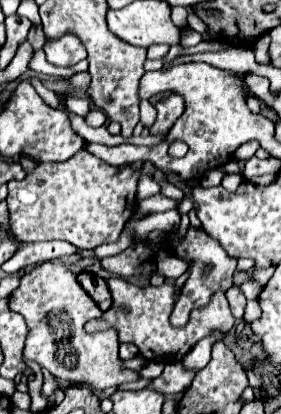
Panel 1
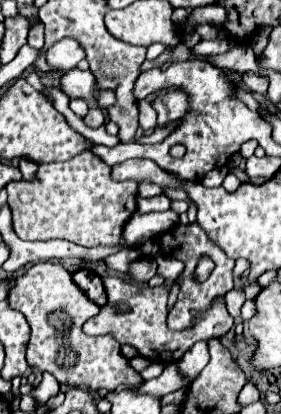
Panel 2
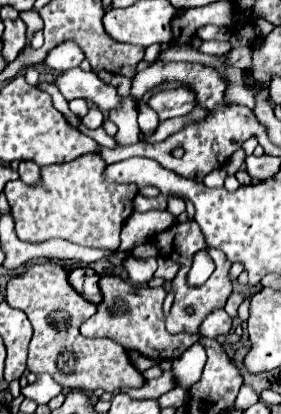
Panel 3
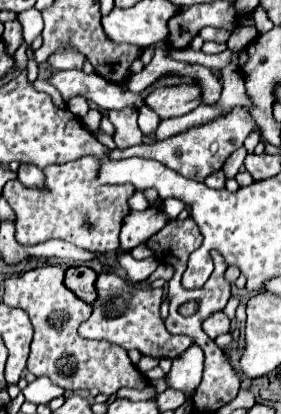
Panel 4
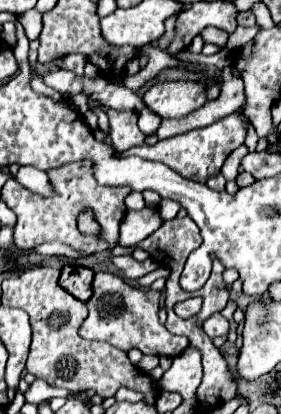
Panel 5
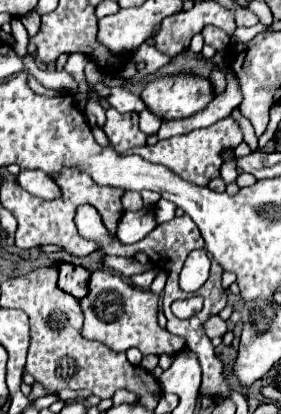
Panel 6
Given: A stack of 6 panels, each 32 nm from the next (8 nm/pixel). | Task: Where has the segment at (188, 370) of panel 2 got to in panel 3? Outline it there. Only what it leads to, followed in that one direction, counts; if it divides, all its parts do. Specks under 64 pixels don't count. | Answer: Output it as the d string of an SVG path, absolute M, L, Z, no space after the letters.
M196 342L192 348L188 348L178 360L172 362L172 370L176 376L176 382L180 388L190 390L196 380L200 380L204 364L206 364L206 350L200 342Z

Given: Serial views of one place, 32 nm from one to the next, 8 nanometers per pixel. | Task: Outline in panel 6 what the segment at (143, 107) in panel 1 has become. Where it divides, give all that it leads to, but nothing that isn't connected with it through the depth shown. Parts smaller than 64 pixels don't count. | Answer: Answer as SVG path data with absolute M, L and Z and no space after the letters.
M148 108L144 110L144 112L140 112L140 130L144 132L144 134L156 134L158 132L158 128L160 128L160 118L156 116L156 114L152 114Z

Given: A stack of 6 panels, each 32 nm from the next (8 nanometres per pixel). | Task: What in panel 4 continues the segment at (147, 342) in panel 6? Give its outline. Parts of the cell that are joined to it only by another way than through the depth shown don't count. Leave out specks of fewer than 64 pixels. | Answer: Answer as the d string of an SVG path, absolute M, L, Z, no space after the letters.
M100 274L96 280L98 300L94 304L92 316L80 326L80 336L108 340L112 344L122 346L124 350L140 350L144 356L152 358L176 358L186 348L192 346L190 336L174 336L164 328L164 320L160 316L160 304L164 290L162 288L140 288L116 274Z

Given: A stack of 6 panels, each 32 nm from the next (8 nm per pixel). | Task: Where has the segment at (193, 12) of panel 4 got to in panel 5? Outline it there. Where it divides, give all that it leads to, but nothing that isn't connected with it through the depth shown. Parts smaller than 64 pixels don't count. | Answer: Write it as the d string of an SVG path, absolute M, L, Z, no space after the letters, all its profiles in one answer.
M232 2L192 4L186 12L170 16L170 24L166 24L166 34L158 40L158 46L170 54L186 50L192 38L206 26L236 28L236 6Z

